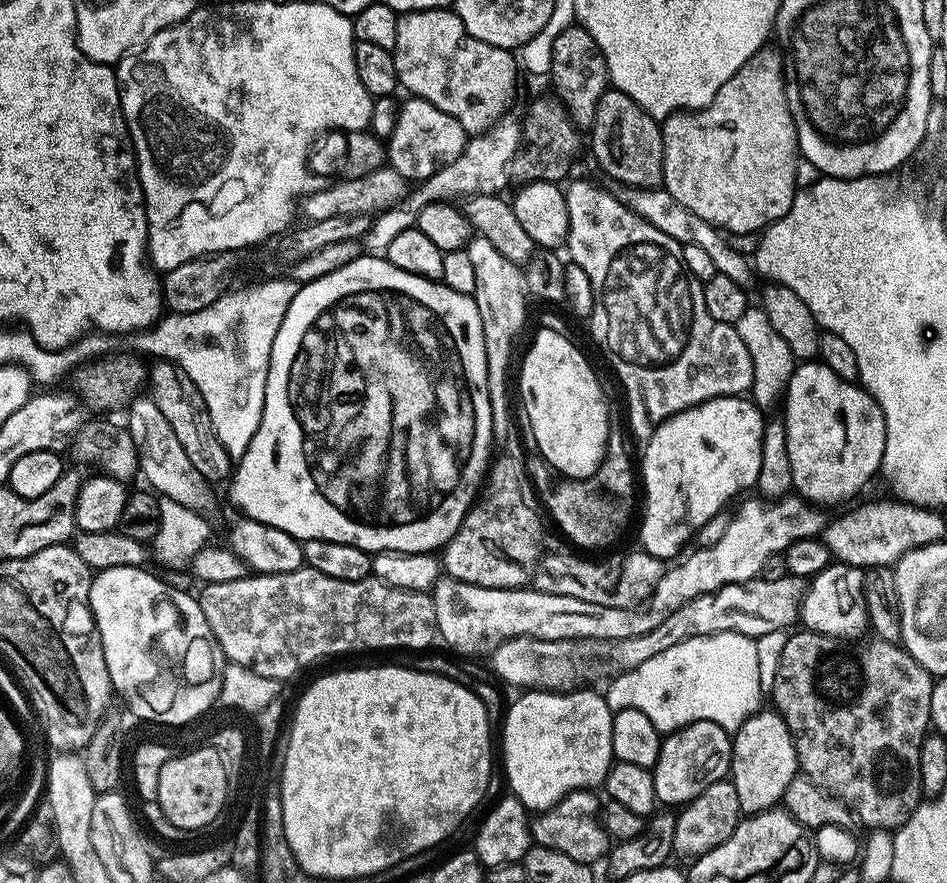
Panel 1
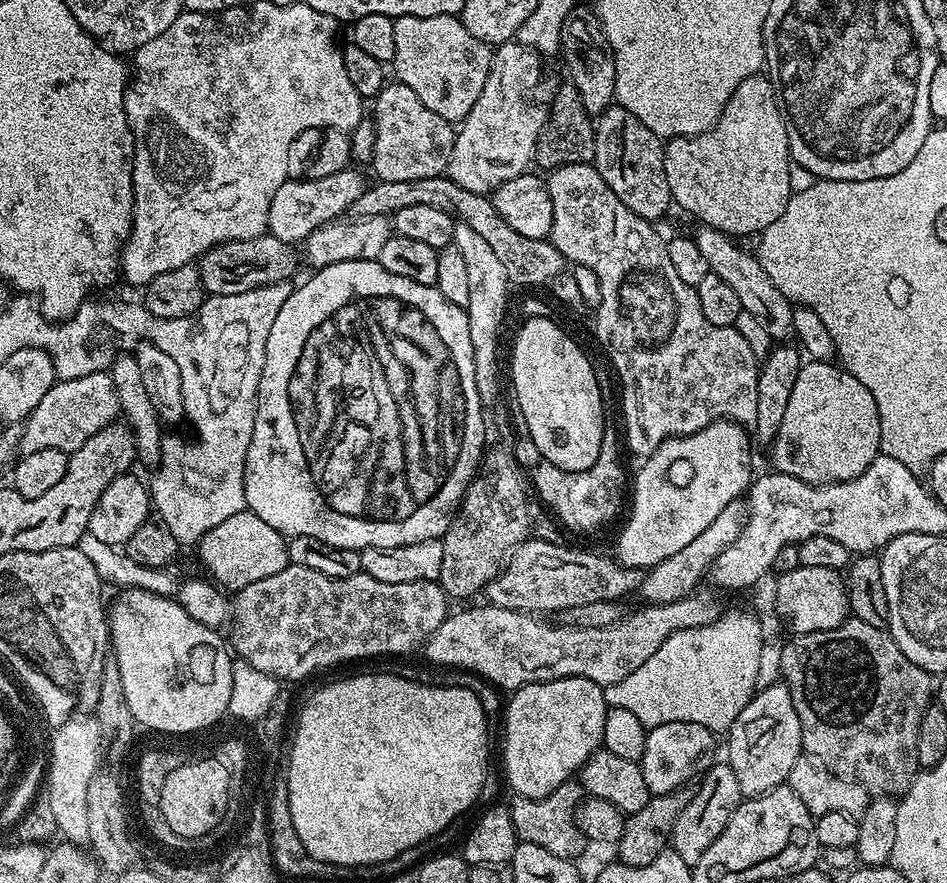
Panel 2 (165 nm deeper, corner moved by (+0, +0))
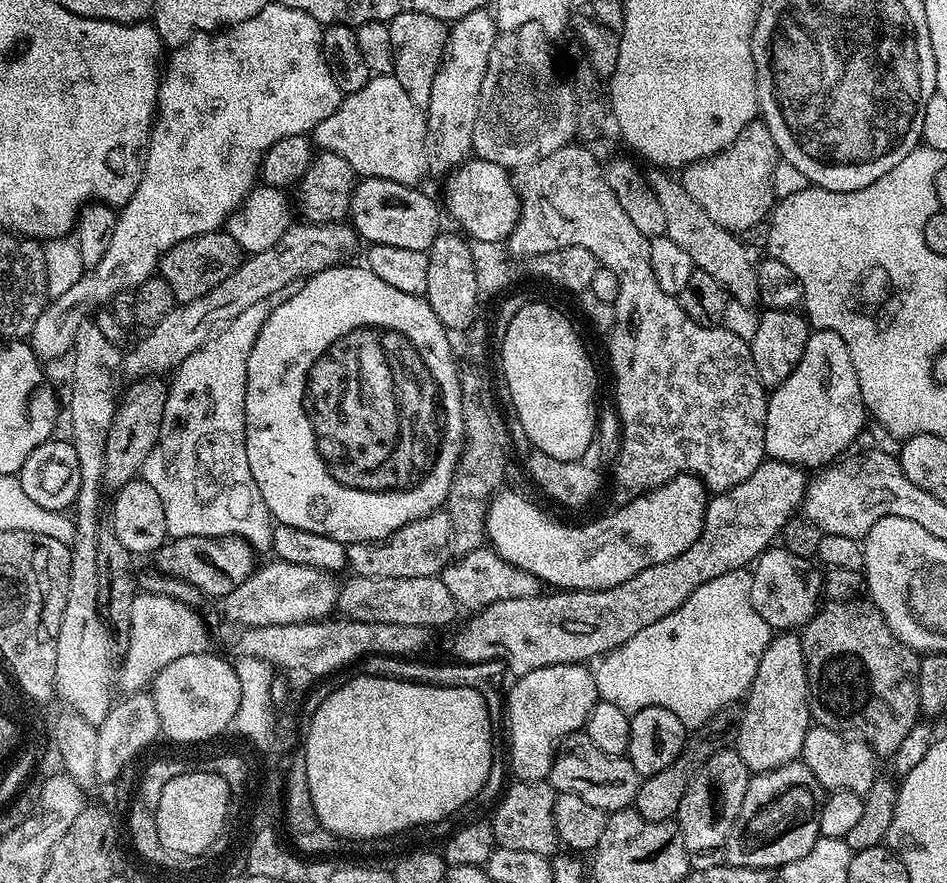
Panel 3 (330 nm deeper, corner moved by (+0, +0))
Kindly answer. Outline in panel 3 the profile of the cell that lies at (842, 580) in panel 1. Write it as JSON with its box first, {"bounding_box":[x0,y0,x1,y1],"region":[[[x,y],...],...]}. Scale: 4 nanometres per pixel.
{"bounding_box":[750,546,822,630],"region":[[[769,546],[755,560],[750,572],[750,602],[769,628],[796,630],[816,613],[822,603],[822,576],[819,571],[816,573],[814,564],[806,557],[796,557],[783,546]]]}

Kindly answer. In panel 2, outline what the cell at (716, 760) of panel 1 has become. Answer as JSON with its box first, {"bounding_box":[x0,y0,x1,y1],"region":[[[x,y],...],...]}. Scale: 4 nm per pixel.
{"bounding_box":[638,720,714,796],"region":[[[675,720],[648,729],[646,750],[638,763],[642,770],[642,778],[646,778],[649,793],[653,796],[661,796],[684,786],[696,771],[699,773],[713,759],[711,758],[712,740],[714,740],[713,732],[706,726],[698,726],[698,722]]]}

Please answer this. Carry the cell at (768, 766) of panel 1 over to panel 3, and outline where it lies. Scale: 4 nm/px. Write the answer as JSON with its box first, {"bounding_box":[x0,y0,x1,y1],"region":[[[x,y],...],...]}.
{"bounding_box":[734,630,810,773],"region":[[[784,630],[773,635],[772,641],[768,643],[762,654],[762,662],[758,662],[756,677],[752,687],[746,693],[743,704],[744,716],[742,712],[738,720],[738,727],[734,732],[734,737],[736,736],[734,747],[739,752],[742,762],[746,762],[749,773],[769,772],[800,756],[802,742],[810,727],[810,713],[808,710],[808,675],[804,669],[804,655],[800,638],[795,631]]]}

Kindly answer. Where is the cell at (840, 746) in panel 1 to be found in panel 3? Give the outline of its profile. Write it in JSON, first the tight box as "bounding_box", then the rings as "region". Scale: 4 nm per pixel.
{"bounding_box":[799,598,921,758],"region":[[[853,598],[821,603],[799,633],[804,669],[808,675],[808,710],[819,727],[851,730],[871,746],[877,757],[892,758],[921,715],[918,694],[920,661],[917,653],[893,634],[875,604],[859,604],[858,601]]]}

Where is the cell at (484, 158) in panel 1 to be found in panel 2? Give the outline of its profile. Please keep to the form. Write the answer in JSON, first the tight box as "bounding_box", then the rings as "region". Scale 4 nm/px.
{"bounding_box":[446,38,550,194],"region":[[[516,38],[495,45],[486,86],[482,86],[478,102],[474,102],[470,114],[459,125],[456,141],[448,159],[446,175],[455,184],[462,186],[462,190],[491,194],[510,178],[518,178],[529,171],[528,163],[533,163],[536,143],[540,141],[544,127],[548,124],[550,107],[546,92],[544,96],[544,68],[540,61],[542,56],[535,49],[520,44]]]}

